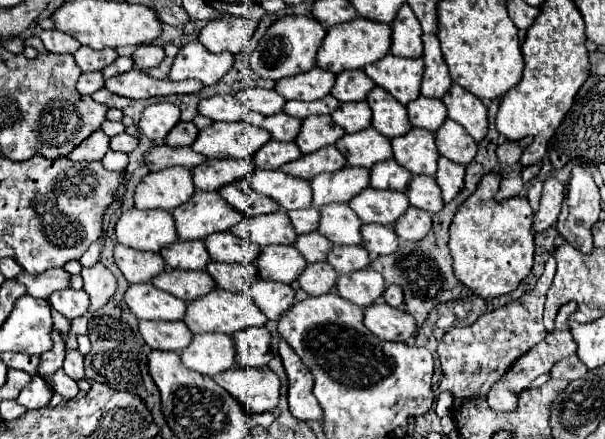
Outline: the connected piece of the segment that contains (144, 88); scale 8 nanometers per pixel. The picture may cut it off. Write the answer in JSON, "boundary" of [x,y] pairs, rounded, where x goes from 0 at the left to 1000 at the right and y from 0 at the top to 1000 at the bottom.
{"boundary":[[[215,159],[195,173],[185,173],[175,182],[172,200],[195,219],[208,219],[215,228],[228,223],[248,223],[248,219],[281,219],[281,214],[321,214],[334,200],[334,187],[327,182],[301,182],[301,187],[284,187],[284,182],[258,182],[241,173],[231,159]]]}

